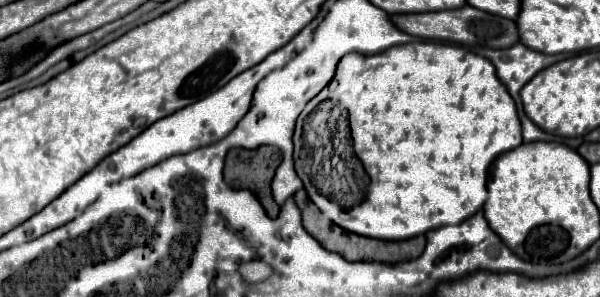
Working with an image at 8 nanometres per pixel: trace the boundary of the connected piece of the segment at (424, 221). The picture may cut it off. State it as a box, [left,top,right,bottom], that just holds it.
[306,40,522,240]

